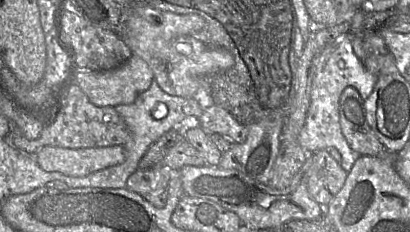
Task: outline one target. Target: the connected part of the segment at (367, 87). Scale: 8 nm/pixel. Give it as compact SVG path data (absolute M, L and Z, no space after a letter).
M347 33L339 34L326 45L316 61L310 105L305 123L299 133L299 144L309 155L318 150L335 147L341 155L341 167L346 172L351 170L361 155L350 147L342 133L339 116L340 96L346 87L352 86L366 101L375 87L377 78L378 75L370 73L355 54L350 36Z

